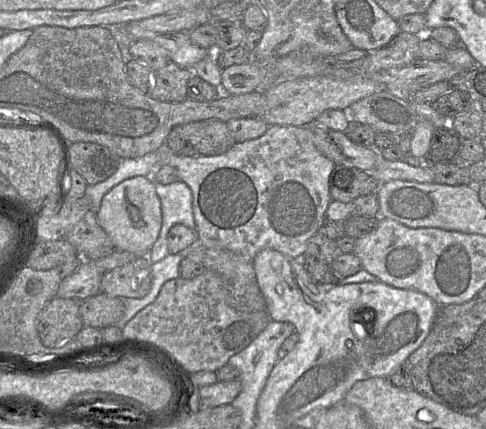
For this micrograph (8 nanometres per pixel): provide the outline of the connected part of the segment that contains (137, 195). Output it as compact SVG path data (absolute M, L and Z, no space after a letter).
M145 176L122 181L103 197L97 219L113 242L115 250L129 252L136 257L148 256L148 252L159 237L162 226L161 201L155 182Z

